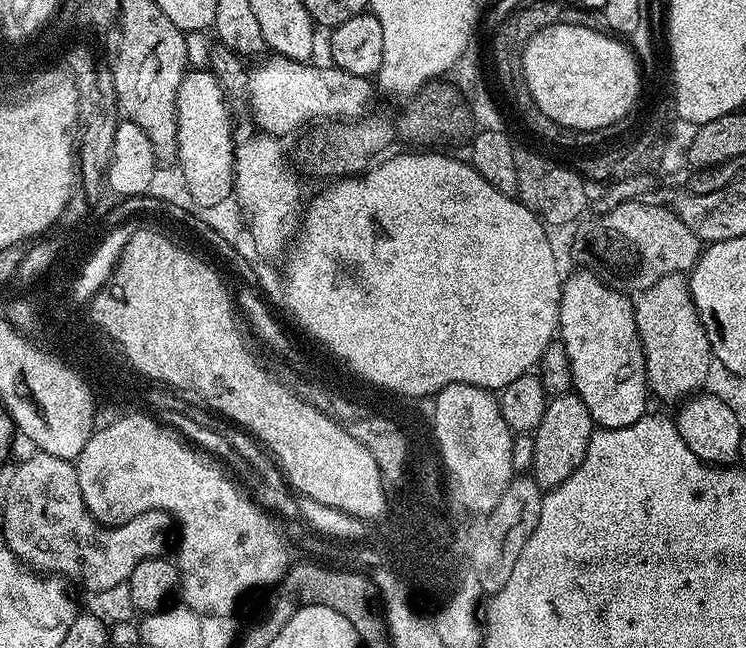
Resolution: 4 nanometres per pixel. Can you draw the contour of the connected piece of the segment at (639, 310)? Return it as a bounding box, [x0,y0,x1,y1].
[634,272,714,405]

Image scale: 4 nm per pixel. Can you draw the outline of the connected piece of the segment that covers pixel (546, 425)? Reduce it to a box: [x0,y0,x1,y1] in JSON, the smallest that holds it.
[531,391,594,489]

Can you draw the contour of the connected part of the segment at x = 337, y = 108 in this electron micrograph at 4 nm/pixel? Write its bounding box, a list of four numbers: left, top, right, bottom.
[248,55,374,138]

